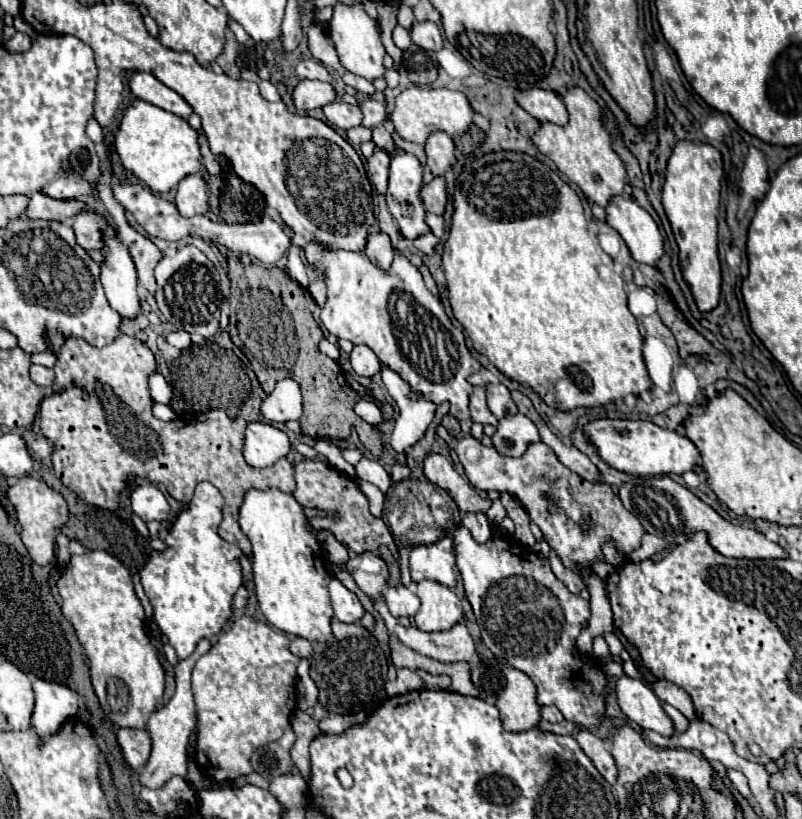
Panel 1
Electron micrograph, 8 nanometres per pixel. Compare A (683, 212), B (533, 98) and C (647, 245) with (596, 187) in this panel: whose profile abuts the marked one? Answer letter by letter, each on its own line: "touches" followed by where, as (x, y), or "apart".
A: apart
B: touches (567, 114)
C: touches (614, 197)

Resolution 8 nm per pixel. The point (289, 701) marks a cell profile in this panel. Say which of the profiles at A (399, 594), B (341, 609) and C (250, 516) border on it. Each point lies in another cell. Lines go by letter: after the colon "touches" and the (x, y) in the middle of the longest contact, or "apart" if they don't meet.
A: apart
B: apart
C: touches (276, 629)

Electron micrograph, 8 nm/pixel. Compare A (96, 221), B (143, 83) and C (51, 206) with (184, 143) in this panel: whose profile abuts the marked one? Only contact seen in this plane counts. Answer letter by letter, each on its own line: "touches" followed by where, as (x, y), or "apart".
A: apart
B: touches (161, 108)
C: apart

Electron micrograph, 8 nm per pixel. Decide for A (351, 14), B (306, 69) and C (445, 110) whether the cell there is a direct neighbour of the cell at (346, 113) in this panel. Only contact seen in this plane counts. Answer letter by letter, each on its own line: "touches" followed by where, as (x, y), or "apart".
A: apart
B: apart
C: apart

